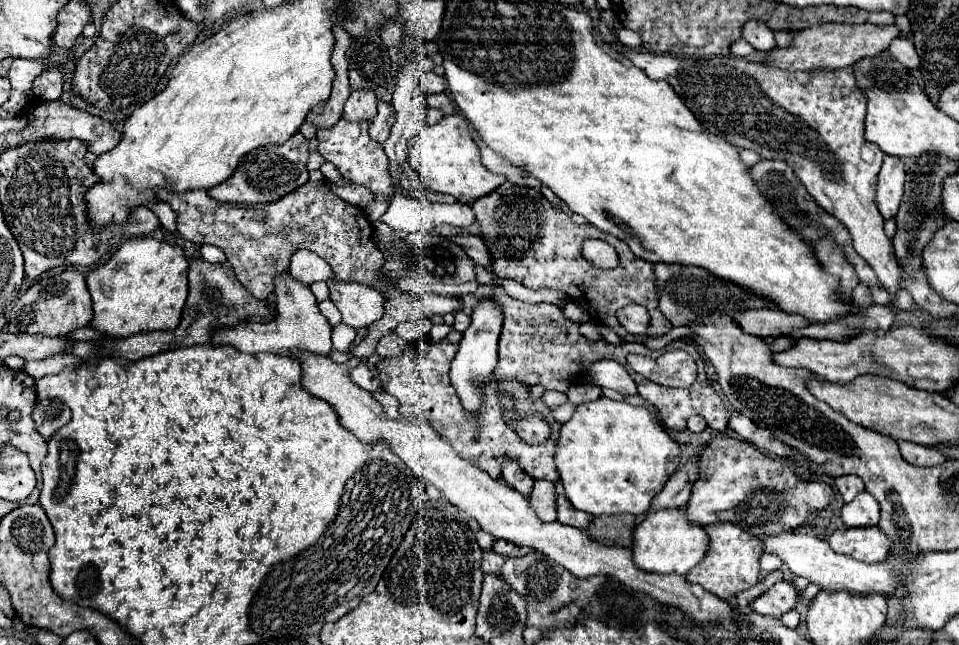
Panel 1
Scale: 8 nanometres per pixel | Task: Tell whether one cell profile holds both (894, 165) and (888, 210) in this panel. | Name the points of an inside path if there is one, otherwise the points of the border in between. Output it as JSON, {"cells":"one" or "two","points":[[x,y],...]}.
{"cells":"one","points":[[897,189]]}

